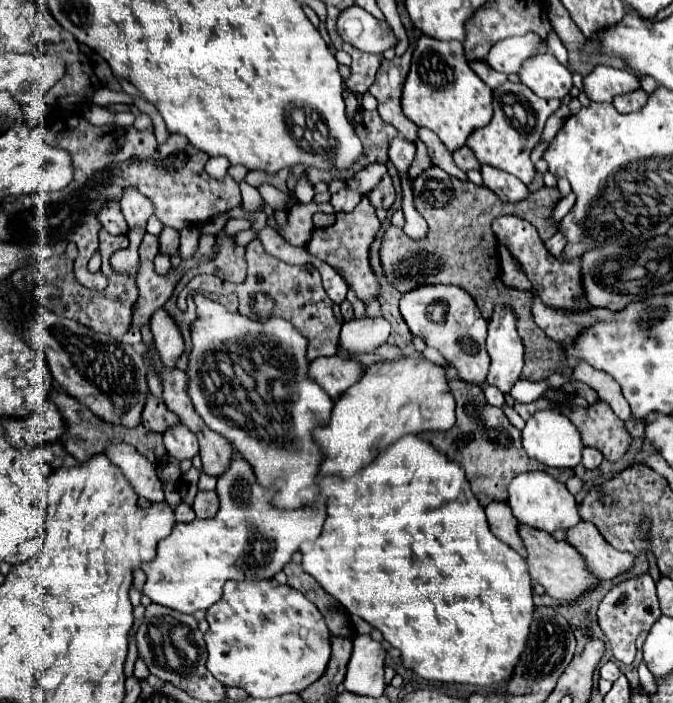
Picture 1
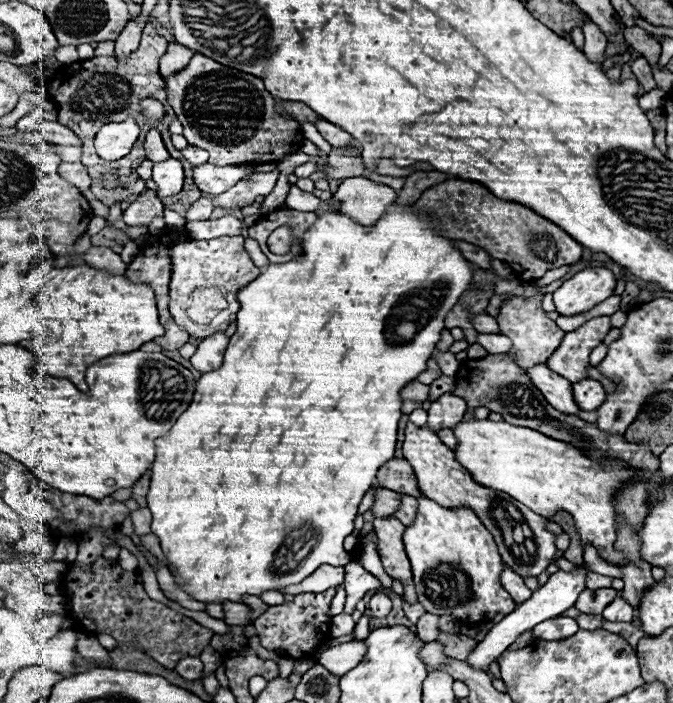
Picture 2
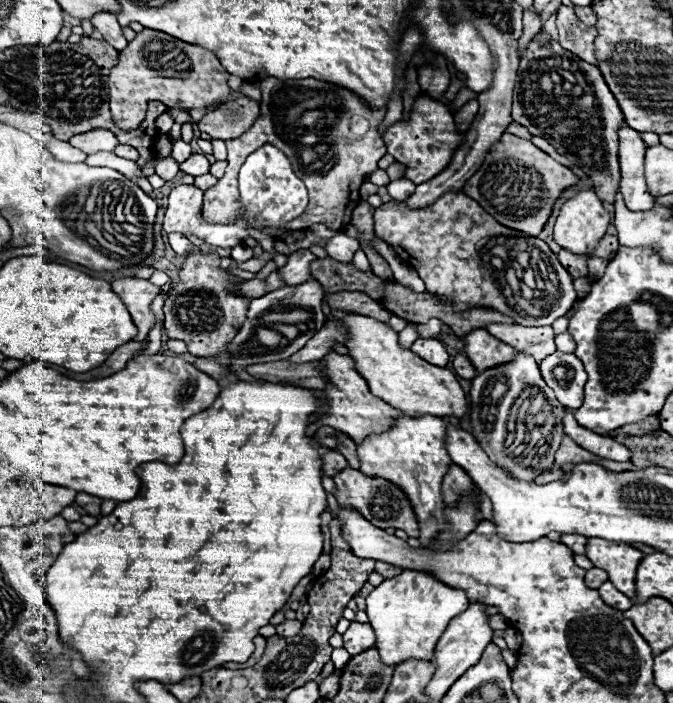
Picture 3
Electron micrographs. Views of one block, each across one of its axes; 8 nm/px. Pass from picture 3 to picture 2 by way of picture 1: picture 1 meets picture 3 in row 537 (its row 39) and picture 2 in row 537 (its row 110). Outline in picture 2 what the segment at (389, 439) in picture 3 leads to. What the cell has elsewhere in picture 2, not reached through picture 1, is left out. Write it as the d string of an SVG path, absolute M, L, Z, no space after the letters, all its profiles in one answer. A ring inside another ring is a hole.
M418 498L418 516L404 532L404 546L412 562L418 602L430 614L454 616L460 624L478 624L496 614L510 614L516 604L500 586L504 564L492 534L468 508L442 508L434 500Z

